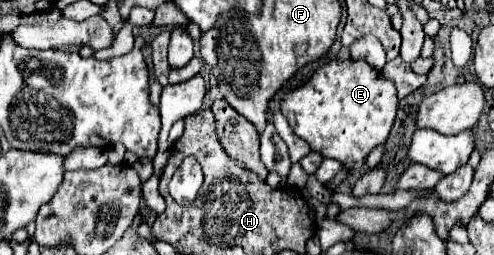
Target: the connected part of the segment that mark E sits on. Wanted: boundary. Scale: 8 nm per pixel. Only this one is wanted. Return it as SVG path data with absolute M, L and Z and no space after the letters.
M334 60L316 70L304 86L284 96L282 114L312 150L340 160L344 168L358 170L370 150L388 140L396 118L396 88L364 60Z

